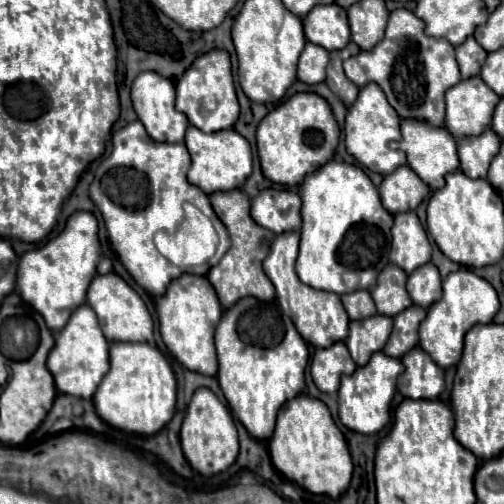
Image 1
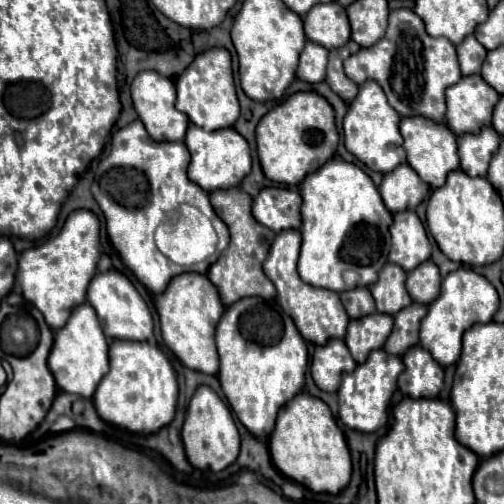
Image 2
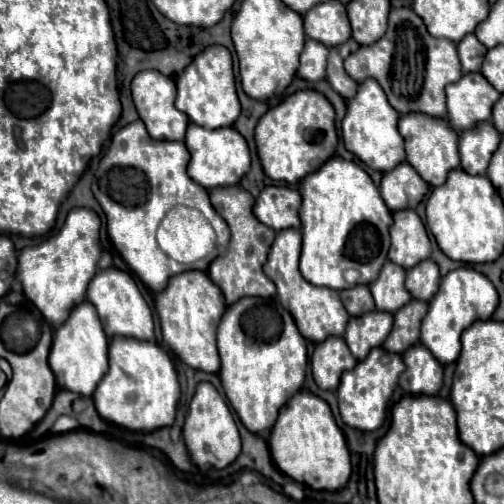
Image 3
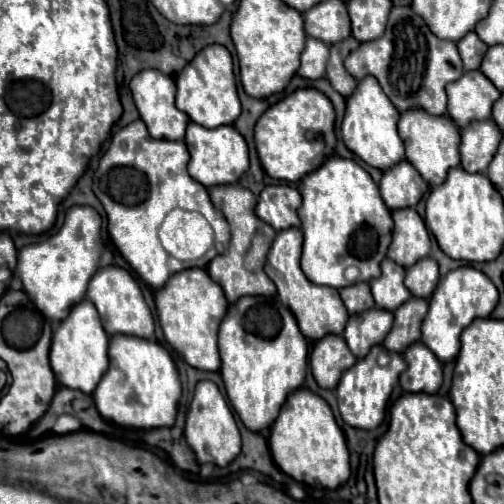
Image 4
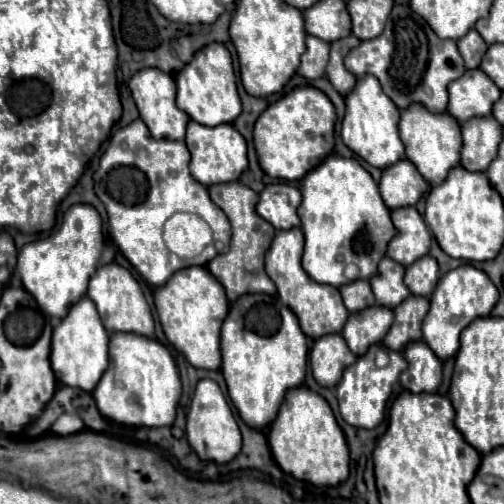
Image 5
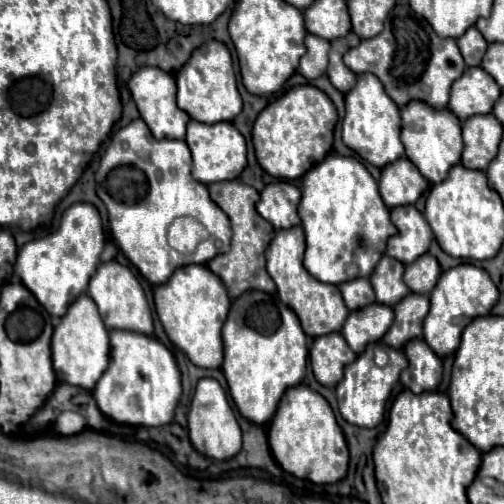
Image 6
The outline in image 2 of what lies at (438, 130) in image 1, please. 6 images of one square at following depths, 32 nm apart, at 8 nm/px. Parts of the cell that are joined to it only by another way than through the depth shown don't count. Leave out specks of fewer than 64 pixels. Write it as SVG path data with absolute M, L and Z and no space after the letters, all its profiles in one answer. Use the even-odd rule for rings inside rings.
M406 116L400 120L400 134L404 138L408 164L432 188L440 188L446 182L446 174L460 166L456 152L456 134L444 122L434 122L426 116Z

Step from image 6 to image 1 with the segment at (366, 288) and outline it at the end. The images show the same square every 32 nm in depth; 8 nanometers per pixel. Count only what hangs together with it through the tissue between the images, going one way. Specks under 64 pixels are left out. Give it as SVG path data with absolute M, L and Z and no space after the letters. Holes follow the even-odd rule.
M368 290L348 292L340 298L342 298L342 304L344 304L350 320L362 320L362 318L376 314L376 306L372 304L372 296L370 296Z

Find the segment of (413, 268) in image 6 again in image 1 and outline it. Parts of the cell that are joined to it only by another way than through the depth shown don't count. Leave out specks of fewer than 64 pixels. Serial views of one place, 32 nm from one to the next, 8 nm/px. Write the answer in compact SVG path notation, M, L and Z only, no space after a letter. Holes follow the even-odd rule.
M428 262L416 268L416 272L408 276L406 288L414 304L428 308L436 300L440 300L440 288L442 288L440 284L442 284L442 278L440 278L438 268L432 262Z

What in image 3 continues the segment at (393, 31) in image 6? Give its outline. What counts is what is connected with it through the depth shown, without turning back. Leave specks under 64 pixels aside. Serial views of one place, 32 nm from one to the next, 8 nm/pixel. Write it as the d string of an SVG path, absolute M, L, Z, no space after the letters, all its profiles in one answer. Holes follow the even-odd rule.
M406 6L394 8L390 12L386 34L374 44L360 46L356 52L352 52L344 60L344 68L356 82L374 78L400 114L424 112L434 118L446 116L444 88L462 76L456 44L452 44L452 40L434 38L426 30L420 16L416 16L416 12Z

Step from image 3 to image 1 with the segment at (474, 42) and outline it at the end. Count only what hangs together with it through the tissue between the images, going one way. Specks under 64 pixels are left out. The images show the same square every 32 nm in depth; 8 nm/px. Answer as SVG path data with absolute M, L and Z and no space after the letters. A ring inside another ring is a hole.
M468 36L468 40L464 40L464 44L456 46L456 60L460 64L462 78L478 76L484 60L486 60L486 52L484 52L484 48L480 48L480 44L476 44L474 36Z

